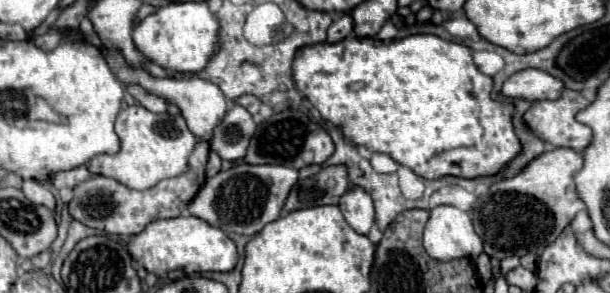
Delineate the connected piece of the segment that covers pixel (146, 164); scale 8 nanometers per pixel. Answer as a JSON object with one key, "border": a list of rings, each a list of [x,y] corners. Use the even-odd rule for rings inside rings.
{"border":[[[133,104],[123,108],[115,120],[115,132],[121,140],[121,150],[113,156],[99,154],[89,160],[87,170],[119,180],[133,190],[147,190],[163,178],[179,176],[187,170],[187,158],[195,146],[195,136],[189,132],[183,116],[155,114],[147,108]]]}

